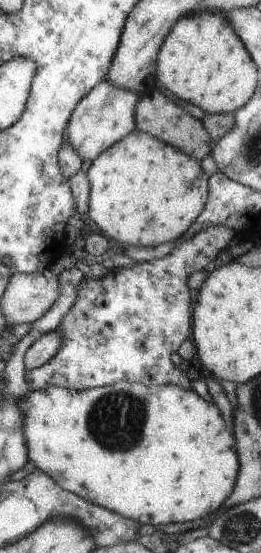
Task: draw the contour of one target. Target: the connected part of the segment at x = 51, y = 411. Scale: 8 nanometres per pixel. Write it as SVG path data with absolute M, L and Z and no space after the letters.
M118 381L106 386L97 386L94 388L84 389L84 390L70 390L69 388L62 388L59 386L49 386L45 390L31 390L29 391L16 403L18 409L22 412L24 418L22 419L22 432L24 435L24 440L28 449L28 459L33 461L34 465L39 468L43 473L46 473L61 489L65 491L74 493L84 500L90 501L92 504L97 504L98 506L104 507L109 511L118 513L121 517L126 517L127 519L133 520L141 525L165 525L166 523L183 523L184 521L193 521L193 519L205 518L207 515L211 515L215 510L217 510L220 505L224 502L224 499L231 493L233 489L237 472L238 472L238 455L235 451L235 438L233 437L233 430L227 429L225 427L225 422L219 408L213 403L204 400L199 397L198 393L195 393L191 388L183 389L180 385L158 385L158 386L144 386L139 382L130 381Z

